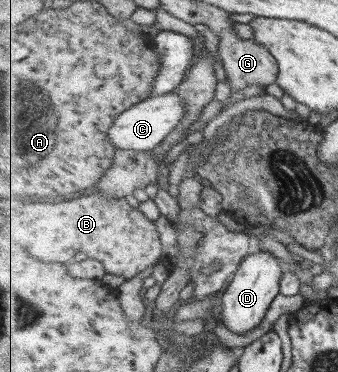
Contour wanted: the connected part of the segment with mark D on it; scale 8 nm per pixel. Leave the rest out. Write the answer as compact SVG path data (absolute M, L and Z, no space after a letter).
M253 249L243 260L221 297L222 312L220 316L222 319L220 322L237 334L248 334L252 328L256 328L264 320L266 312L270 310L274 298L280 294L282 274L280 260L272 252L264 252L264 250L261 252Z

